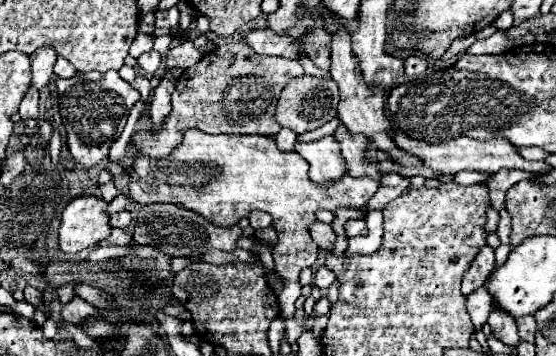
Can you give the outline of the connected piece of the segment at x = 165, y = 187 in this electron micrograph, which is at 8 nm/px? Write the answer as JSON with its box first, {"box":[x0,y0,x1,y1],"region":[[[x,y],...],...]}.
{"box":[129,129,379,319],"region":[[[189,129],[183,143],[163,161],[155,165],[141,165],[141,159],[135,159],[133,175],[129,183],[129,197],[137,203],[181,203],[183,207],[201,213],[207,221],[213,221],[221,227],[237,225],[239,219],[247,217],[251,211],[265,211],[273,217],[273,227],[279,235],[279,243],[273,249],[275,271],[287,279],[281,295],[279,295],[279,317],[291,319],[295,313],[295,301],[301,295],[299,271],[303,267],[311,267],[317,259],[317,244],[309,235],[309,225],[317,221],[315,213],[319,209],[339,209],[339,207],[355,207],[361,209],[369,203],[373,193],[379,189],[375,181],[369,177],[347,177],[343,175],[339,181],[319,185],[309,179],[309,165],[297,151],[279,151],[275,137],[269,135],[209,135],[197,129]]]}

